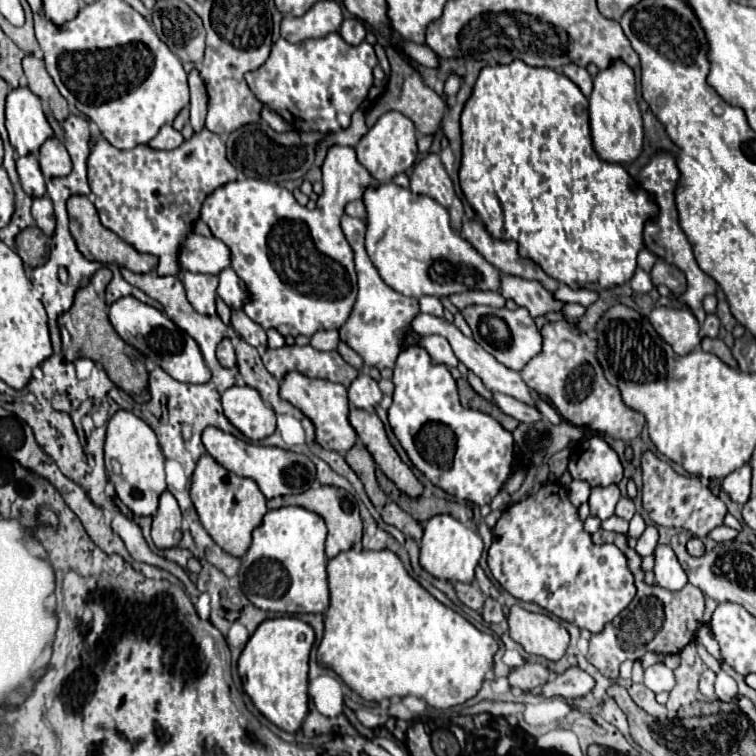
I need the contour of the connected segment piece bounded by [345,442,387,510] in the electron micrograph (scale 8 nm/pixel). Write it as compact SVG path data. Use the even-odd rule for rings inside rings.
M355 442L355 446L345 454L345 462L353 468L353 472L361 478L365 492L369 496L369 500L373 502L373 506L377 510L381 510L387 502L387 496L383 494L383 490L377 484L375 478L375 462L371 458L371 454L367 452L367 448L363 446L363 442Z

